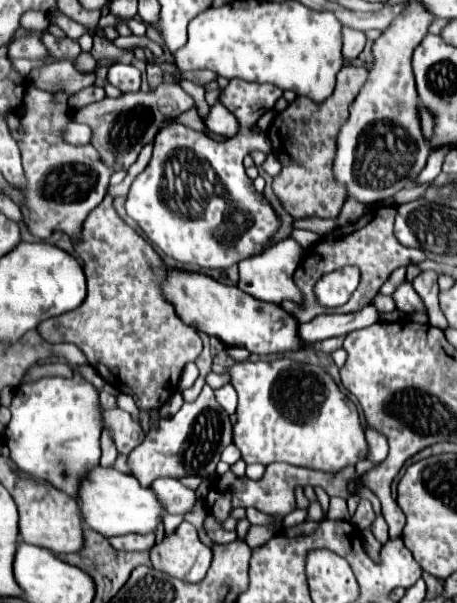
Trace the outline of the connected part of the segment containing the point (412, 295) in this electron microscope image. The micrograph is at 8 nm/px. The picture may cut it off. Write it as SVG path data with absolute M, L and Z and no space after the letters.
M407 281L393 293L393 299L397 303L397 309L403 311L403 313L415 313L415 311L425 311L427 313L421 297L415 293L413 285L407 283Z

